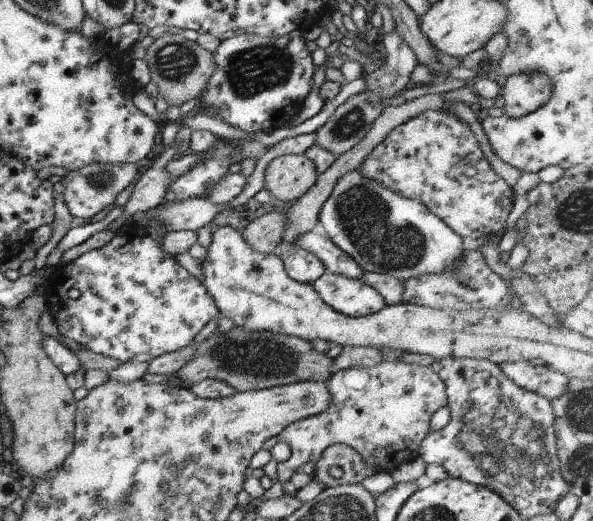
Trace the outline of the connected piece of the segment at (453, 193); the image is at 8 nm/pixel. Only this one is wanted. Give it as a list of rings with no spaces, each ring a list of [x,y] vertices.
[[[446,109],[426,110],[395,128],[362,160],[358,172],[380,182],[404,198],[417,199],[460,238],[482,239],[500,233],[513,205],[513,190],[495,173],[480,151],[476,138]]]

